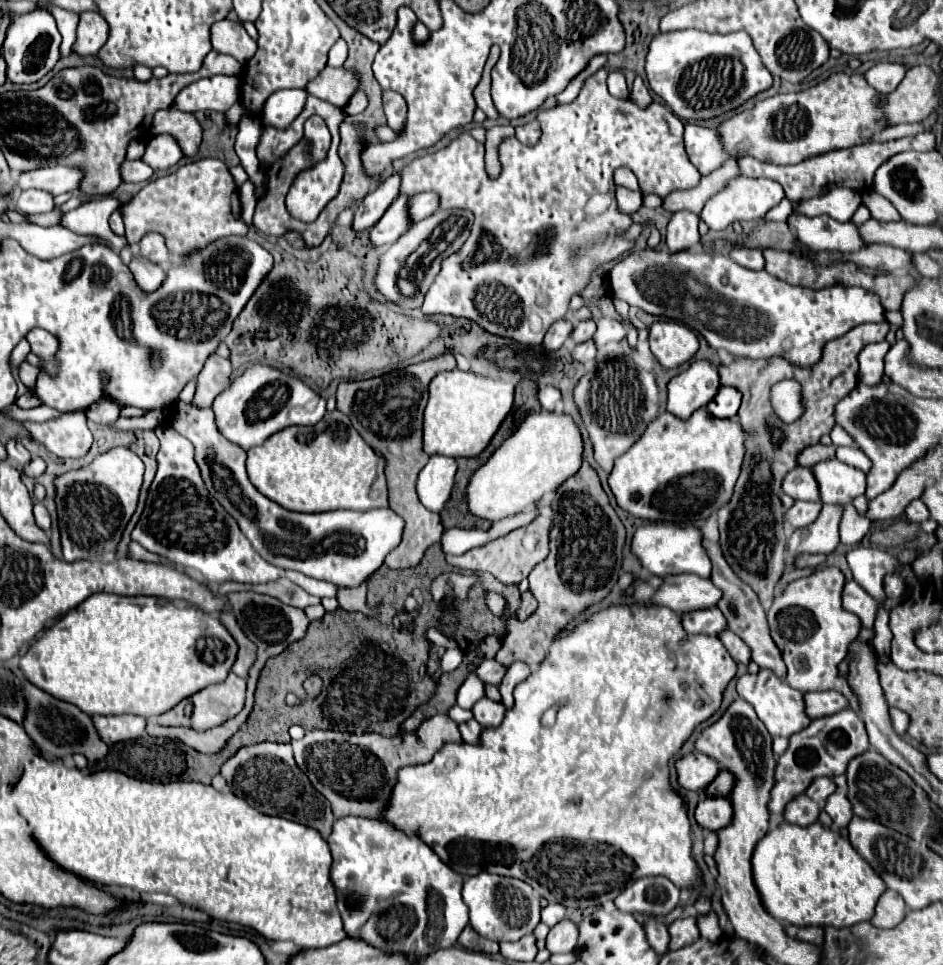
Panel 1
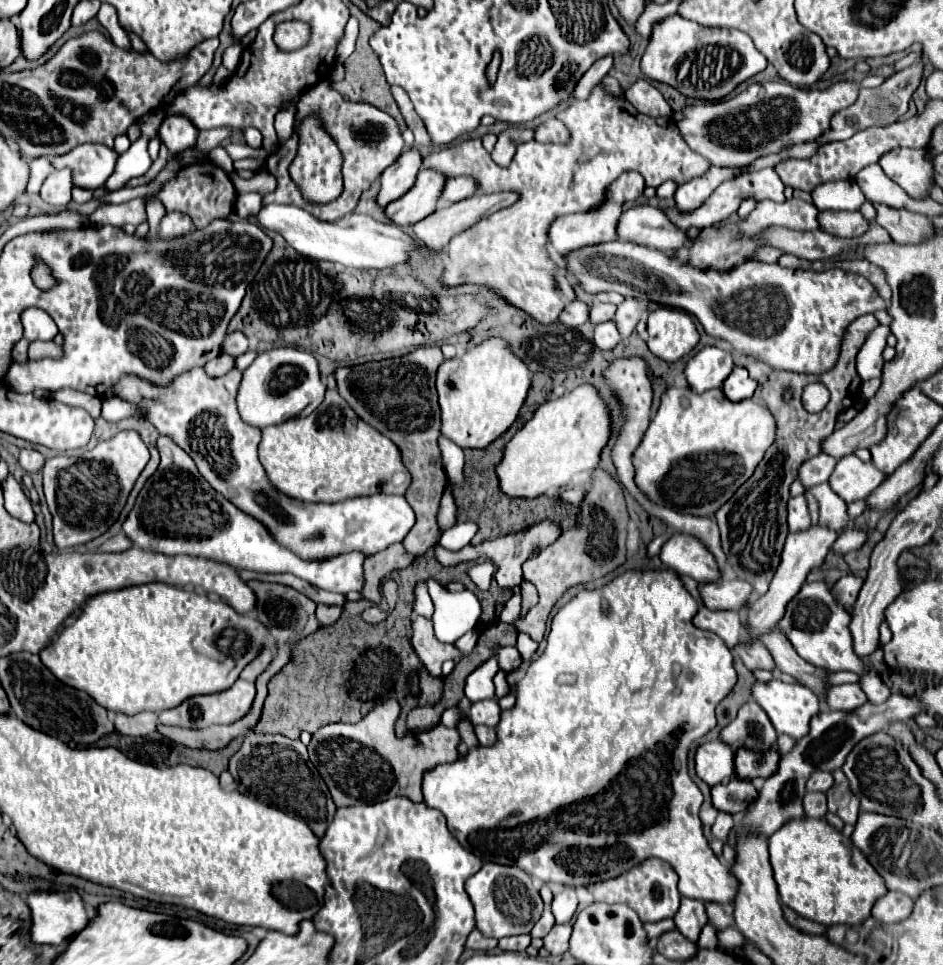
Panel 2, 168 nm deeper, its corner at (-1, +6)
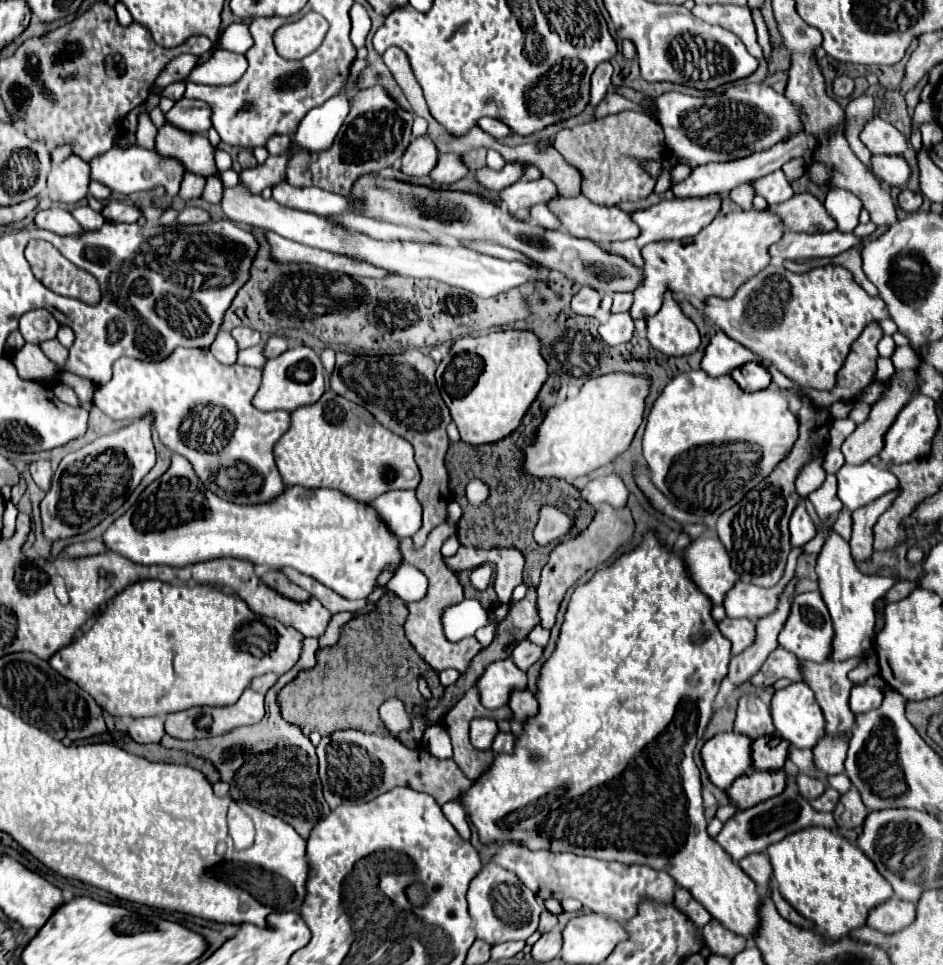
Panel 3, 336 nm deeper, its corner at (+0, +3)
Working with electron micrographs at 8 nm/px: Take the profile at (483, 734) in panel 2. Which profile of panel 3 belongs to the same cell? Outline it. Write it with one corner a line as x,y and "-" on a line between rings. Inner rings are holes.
498,733
492,743
492,751
496,753
512,753
514,747
514,733

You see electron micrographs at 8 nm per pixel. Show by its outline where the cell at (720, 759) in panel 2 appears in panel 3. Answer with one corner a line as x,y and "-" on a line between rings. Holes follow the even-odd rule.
718,733
708,739
700,751
708,779
718,789
728,789
740,775
752,767
752,739
740,733

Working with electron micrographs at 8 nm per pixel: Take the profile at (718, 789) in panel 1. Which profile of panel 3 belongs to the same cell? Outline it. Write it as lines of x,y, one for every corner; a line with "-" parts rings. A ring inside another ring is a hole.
760,737
752,741
752,765
758,771
776,771
784,767
788,757
788,743
780,737
774,737
774,747
770,745
772,737

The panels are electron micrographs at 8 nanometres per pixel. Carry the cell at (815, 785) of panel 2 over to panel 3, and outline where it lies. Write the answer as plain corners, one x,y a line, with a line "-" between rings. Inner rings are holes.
804,773
796,775
796,783
798,783
798,789
800,789
804,799
816,799
826,789
826,783
822,779
814,779
814,777
804,775

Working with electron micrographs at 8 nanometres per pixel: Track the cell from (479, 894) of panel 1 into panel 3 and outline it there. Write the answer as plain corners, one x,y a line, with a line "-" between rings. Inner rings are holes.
496,863
484,865
482,871
470,881
468,905
476,937
490,945
504,941
518,941
518,939
526,941
538,929
542,913
536,895
512,871
502,869

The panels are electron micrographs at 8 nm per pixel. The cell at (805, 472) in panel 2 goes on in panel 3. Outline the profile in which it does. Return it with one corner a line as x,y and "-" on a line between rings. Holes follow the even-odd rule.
832,447
832,449
828,451
828,455
824,457
824,463
822,463
824,471
826,471
826,473
836,473
842,465
844,465
844,455
842,455
842,451

